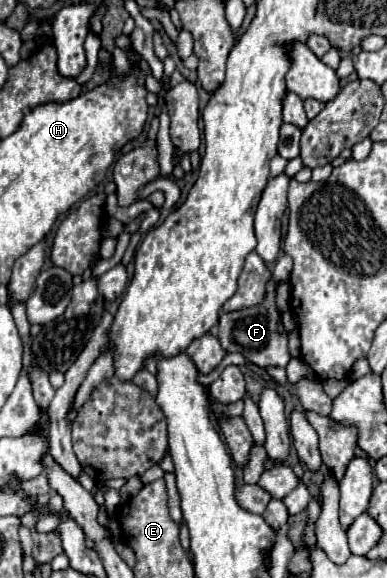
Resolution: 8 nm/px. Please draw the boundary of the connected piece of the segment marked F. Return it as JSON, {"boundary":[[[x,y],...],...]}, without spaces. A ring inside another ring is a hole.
{"boundary":[[[269,279],[265,297],[259,305],[223,313],[219,317],[219,341],[221,341],[223,349],[227,349],[229,353],[233,353],[233,351],[243,353],[251,363],[255,363],[259,367],[285,367],[291,359],[289,349],[287,349],[287,333],[279,331],[281,313],[275,303],[275,287],[277,287],[275,279]]]}

